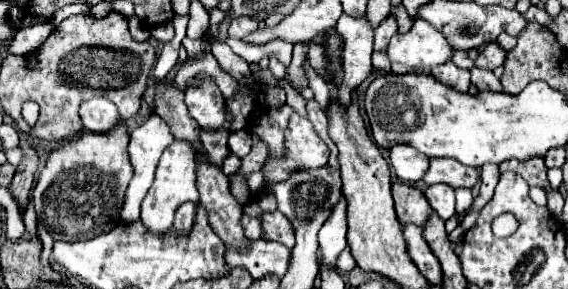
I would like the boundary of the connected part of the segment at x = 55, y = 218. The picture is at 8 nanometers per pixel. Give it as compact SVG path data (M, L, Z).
M118 125L106 133L84 133L78 139L54 149L32 191L42 227L60 241L80 241L96 237L116 225L124 191L132 179L128 161L128 131Z

